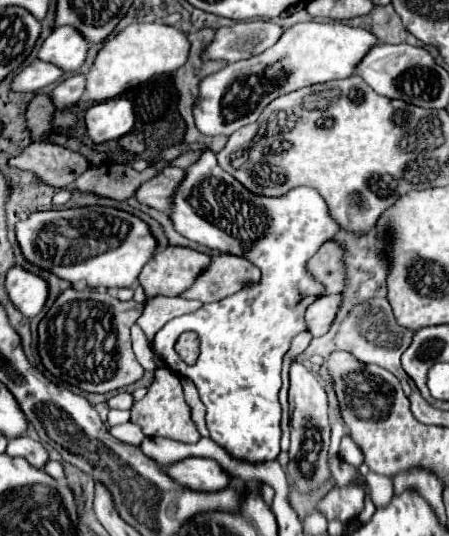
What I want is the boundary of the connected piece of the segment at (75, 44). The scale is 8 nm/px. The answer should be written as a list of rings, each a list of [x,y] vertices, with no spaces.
[[[63,25],[63,27],[57,27],[45,39],[37,57],[49,63],[55,63],[63,71],[77,71],[85,63],[89,47],[91,43],[85,41],[85,37],[77,33],[77,29],[73,29],[71,25]]]

